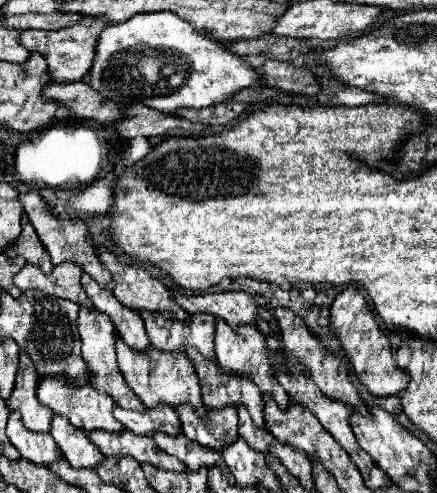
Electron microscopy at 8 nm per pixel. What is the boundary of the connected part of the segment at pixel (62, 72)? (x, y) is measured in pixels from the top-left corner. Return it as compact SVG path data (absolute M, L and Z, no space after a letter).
M82 17L72 27L56 29L56 31L42 31L42 29L26 29L20 31L20 43L30 51L30 53L40 53L46 63L48 63L48 75L56 83L74 83L80 81L88 69L92 67L92 57L94 57L94 43L100 31L106 25L100 25L100 21L92 21L90 17Z

